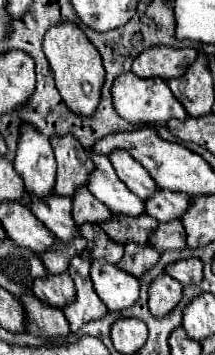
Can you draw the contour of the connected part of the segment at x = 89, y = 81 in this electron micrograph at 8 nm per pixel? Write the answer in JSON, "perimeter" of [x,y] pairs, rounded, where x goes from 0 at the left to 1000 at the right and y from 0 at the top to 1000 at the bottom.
{"perimeter":[[[293,59],[293,65],[265,65],[256,76],[228,76],[219,99],[200,104],[200,149],[247,200],[265,256],[284,262],[312,301],[358,324],[433,324],[460,290],[488,194],[479,194],[460,144],[367,82],[367,70],[330,59]]]}

